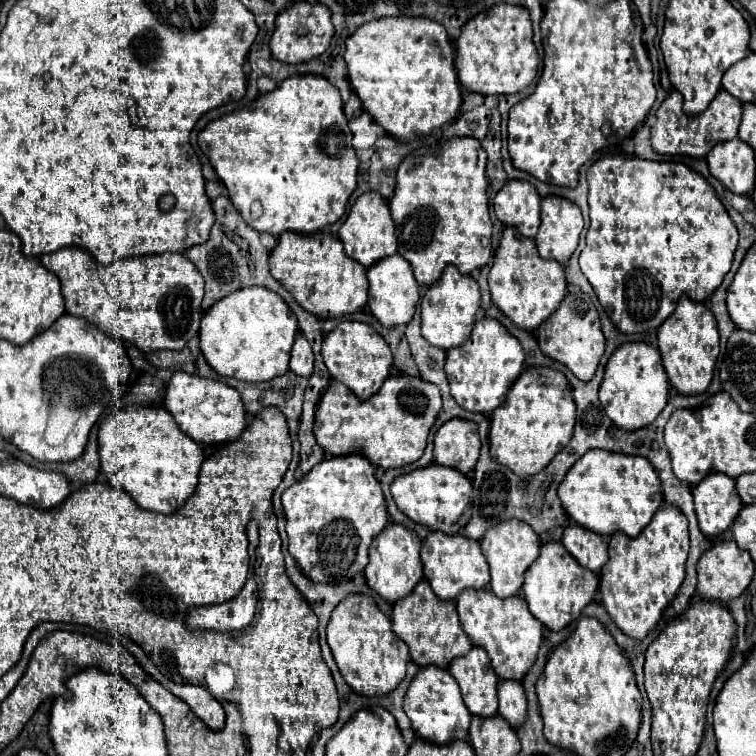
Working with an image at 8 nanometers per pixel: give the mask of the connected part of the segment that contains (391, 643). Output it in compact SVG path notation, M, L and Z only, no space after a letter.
M351 594L335 606L327 624L327 644L341 676L361 696L385 696L405 678L409 650L393 634L391 620L377 608L371 596Z

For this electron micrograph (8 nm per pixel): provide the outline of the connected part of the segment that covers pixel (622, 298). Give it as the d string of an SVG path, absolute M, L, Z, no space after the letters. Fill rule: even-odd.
M605 156L587 170L587 182L591 226L579 264L619 332L651 332L673 314L681 294L687 294L695 302L703 302L717 290L731 268L739 236L715 190L701 174L677 162L651 162L637 156Z

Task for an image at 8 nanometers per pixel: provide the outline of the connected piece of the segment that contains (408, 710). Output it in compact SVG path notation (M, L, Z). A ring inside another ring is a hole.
M425 666L419 668L417 676L407 688L403 710L411 720L413 732L433 744L449 744L455 740L465 740L469 734L469 724L471 724L471 714L467 706L463 704L459 686L455 678L437 666Z

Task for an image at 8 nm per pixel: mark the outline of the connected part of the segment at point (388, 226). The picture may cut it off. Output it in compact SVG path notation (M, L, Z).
M377 192L361 194L355 200L351 212L347 214L347 220L339 228L339 238L345 246L345 254L365 268L371 268L375 262L393 256L397 252L397 236L395 236L395 222L389 214L389 204Z

